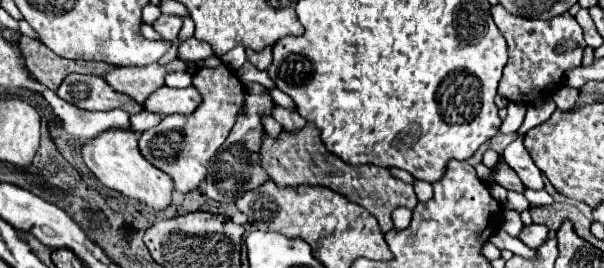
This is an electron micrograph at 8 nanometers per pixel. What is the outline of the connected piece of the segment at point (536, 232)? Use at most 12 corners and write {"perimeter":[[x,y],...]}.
{"perimeter":[[544,225],[522,227],[518,239],[536,249],[548,239]]}

